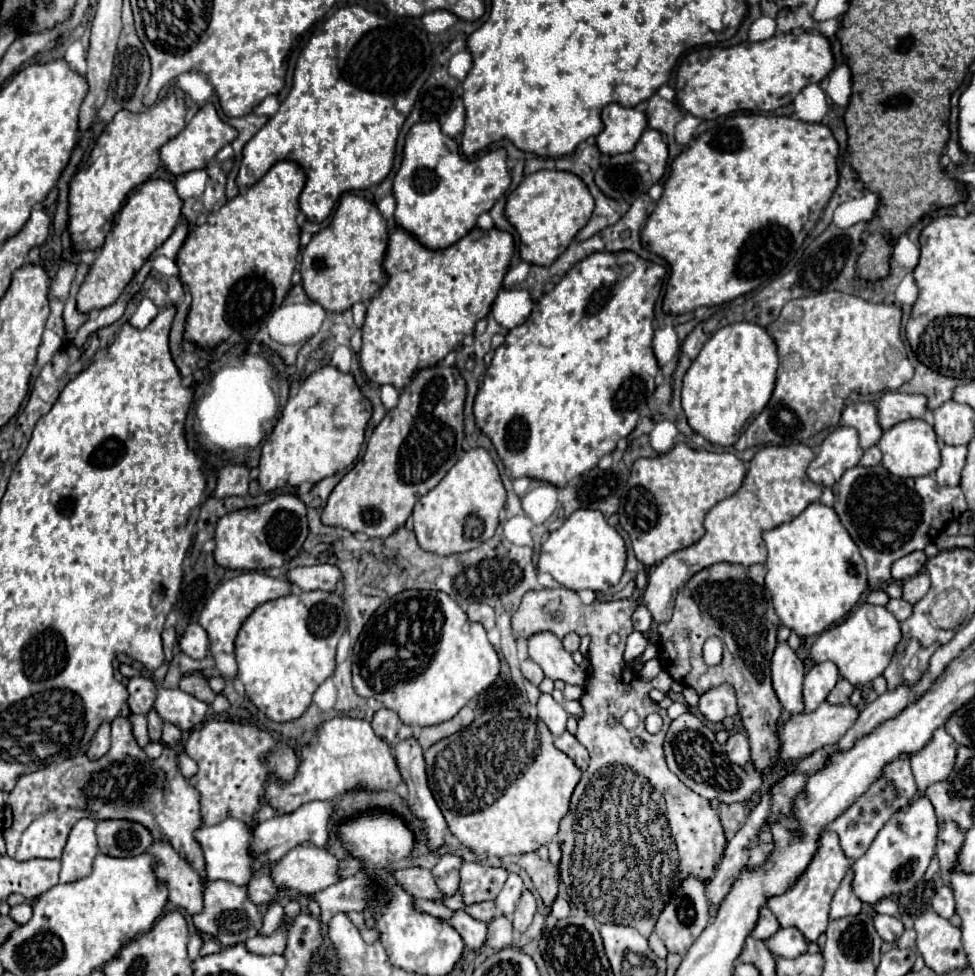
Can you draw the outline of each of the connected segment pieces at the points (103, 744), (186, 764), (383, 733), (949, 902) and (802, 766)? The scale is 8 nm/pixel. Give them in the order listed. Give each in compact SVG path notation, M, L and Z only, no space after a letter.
M111 722L101 724L101 728L99 728L97 734L93 736L91 746L89 746L89 750L87 750L87 756L89 756L91 760L101 758L101 756L109 750L109 732L111 732Z
M179 752L179 754L177 754L177 766L179 766L179 772L181 772L185 778L189 778L189 776L193 776L193 774L197 772L197 764L195 764L185 752Z
M381 708L373 714L373 720L371 720L371 726L375 730L377 736L385 738L387 742L393 742L395 736L397 736L397 728L399 728L399 716L393 712L393 710L387 710L387 708Z
M949 886L935 888L935 894L931 898L931 908L943 918L951 918L955 914L955 900Z
M817 750L817 752L813 752L811 756L803 758L803 760L797 764L797 770L805 772L805 774L815 772L817 768L821 768L821 764L825 764L825 760L827 760L827 752L825 752L825 750Z

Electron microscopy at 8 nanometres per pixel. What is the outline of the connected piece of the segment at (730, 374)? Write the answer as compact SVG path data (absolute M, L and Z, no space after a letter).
M735 322L717 330L711 336L711 340L705 342L697 360L691 364L691 368L683 378L681 404L689 426L711 444L733 446L737 442L737 436L741 436L741 432L749 424L749 420L755 418L769 402L775 388L777 366L779 366L779 354L775 340L769 336L769 332L763 326L755 322Z

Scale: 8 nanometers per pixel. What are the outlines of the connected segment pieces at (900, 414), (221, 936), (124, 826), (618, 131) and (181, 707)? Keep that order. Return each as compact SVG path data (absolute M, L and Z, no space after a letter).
M887 392L877 402L877 422L883 430L889 430L897 422L909 418L923 418L927 412L927 398L919 394Z
M215 880L203 886L203 910L199 914L193 914L193 922L199 932L211 934L223 946L229 946L257 936L257 928L261 928L261 912L245 896L243 886L235 886L225 880Z
M97 820L95 834L99 850L107 856L139 856L153 842L151 832L131 820Z
M609 104L603 114L603 132L597 136L601 154L623 154L631 152L647 128L645 114L637 108L625 108L621 104Z
M159 688L157 690L157 700L153 704L153 710L159 712L159 716L165 722L177 724L181 730L193 730L203 724L203 720L209 714L209 706L195 696L175 688Z

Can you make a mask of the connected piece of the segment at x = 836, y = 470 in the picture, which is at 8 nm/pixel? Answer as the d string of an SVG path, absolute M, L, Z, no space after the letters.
M835 428L817 448L815 460L807 468L807 476L821 486L833 486L845 470L861 460L861 446L855 428Z

